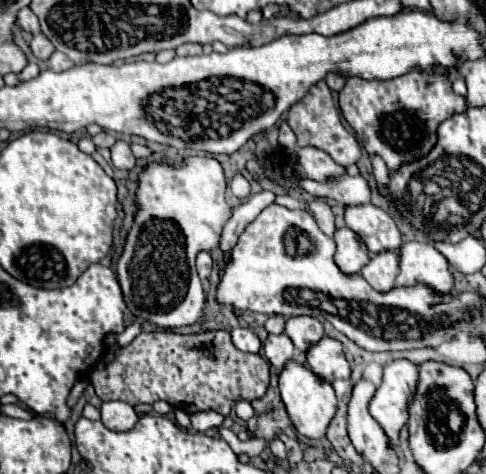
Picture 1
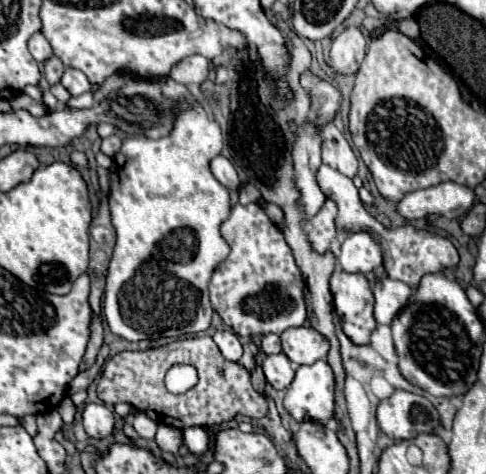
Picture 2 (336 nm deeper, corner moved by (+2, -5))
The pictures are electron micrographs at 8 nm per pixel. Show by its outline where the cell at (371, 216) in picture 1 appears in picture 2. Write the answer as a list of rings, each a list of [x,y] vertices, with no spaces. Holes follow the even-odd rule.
[[[361,231],[351,233],[345,239],[337,263],[347,273],[371,273],[375,267],[383,263],[383,257],[375,239],[369,233]]]

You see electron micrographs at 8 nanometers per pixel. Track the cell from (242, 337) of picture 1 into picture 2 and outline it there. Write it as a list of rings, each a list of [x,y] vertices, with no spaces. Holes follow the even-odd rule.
[[[217,331],[213,335],[213,341],[215,341],[215,345],[219,347],[219,351],[223,353],[225,359],[239,361],[243,349],[241,349],[241,343],[239,343],[239,337],[233,331]]]

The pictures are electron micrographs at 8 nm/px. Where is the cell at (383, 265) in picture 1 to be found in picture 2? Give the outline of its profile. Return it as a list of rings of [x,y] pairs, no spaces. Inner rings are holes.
[[[383,277],[373,287],[375,295],[375,319],[379,325],[391,325],[393,317],[409,303],[411,287],[403,281],[393,281]]]

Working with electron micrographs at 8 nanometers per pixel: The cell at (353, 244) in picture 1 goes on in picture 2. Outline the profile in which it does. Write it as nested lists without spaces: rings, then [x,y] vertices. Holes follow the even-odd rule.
[[[337,269],[331,275],[331,293],[343,333],[355,345],[369,345],[369,337],[375,331],[377,321],[373,317],[373,293],[367,277]]]

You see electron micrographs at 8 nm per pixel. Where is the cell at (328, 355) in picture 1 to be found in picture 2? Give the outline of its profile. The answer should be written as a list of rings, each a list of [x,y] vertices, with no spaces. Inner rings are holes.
[[[315,361],[311,365],[301,365],[285,391],[283,405],[295,421],[317,421],[327,425],[335,415],[333,411],[335,379],[327,361]]]

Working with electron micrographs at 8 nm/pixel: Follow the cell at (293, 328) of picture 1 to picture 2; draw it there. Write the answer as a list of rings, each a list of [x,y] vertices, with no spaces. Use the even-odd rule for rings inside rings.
[[[295,327],[281,333],[283,353],[295,365],[309,365],[325,359],[329,351],[329,341],[317,333],[313,327]]]

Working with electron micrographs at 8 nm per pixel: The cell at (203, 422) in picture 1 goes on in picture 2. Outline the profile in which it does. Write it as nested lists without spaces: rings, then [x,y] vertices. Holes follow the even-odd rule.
[[[159,425],[159,431],[155,435],[155,443],[159,445],[161,451],[165,453],[175,453],[181,445],[181,439],[179,439],[179,433],[177,429],[173,427],[167,427],[167,425]]]

